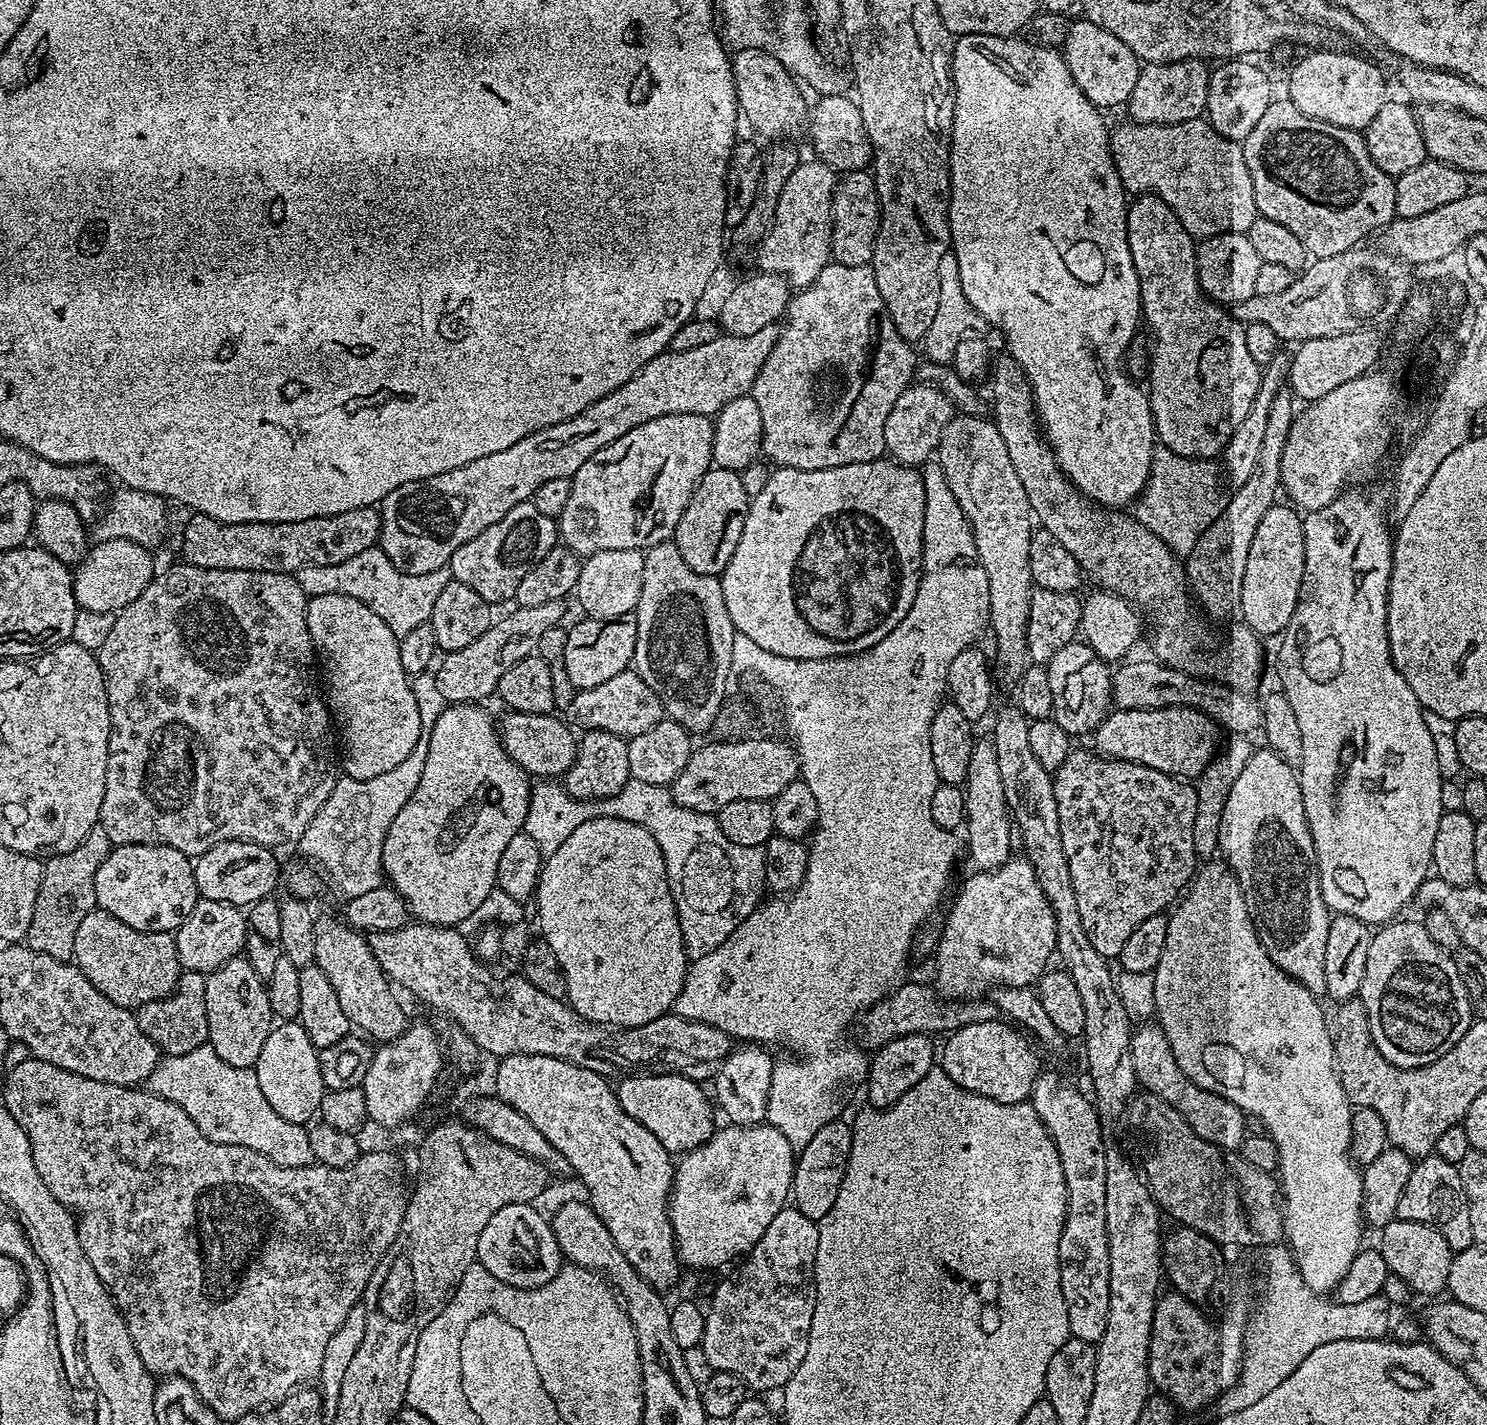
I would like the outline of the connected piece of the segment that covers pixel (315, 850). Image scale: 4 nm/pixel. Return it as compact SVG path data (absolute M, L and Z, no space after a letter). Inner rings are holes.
M421 734L418 746L410 750L410 758L394 766L394 770L386 770L386 774L378 774L378 778L365 780L341 775L322 810L314 814L310 826L306 826L300 835L299 855L319 865L327 879L336 883L341 897L367 894L385 883L382 842L386 842L386 830L390 830L390 822L394 822L398 810L410 802L414 786L418 786L418 778L422 778L422 770L426 770L427 753L428 737Z

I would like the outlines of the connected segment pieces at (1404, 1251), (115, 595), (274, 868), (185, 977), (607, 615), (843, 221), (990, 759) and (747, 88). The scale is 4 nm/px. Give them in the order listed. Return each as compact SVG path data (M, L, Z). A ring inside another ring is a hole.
M1394 1219L1385 1226L1379 1236L1378 1247L1382 1258L1386 1258L1389 1273L1402 1278L1402 1282L1406 1282L1406 1286L1410 1286L1413 1293L1420 1295L1421 1292L1424 1296L1436 1296L1447 1289L1454 1253L1446 1238L1438 1234L1438 1230L1422 1222Z
M126 539L91 545L73 571L77 607L86 612L114 614L134 602L156 575L151 554L147 547Z
M222 840L208 847L206 854L195 857L194 871L196 874L196 891L203 899L232 904L244 910L258 903L260 900L269 899L273 895L276 884L282 880L282 864L276 861L277 853L270 848L263 848L261 844L251 844L241 840Z
M181 971L180 981L175 990L166 998L158 998L154 1002L146 1002L135 1009L138 1030L154 1042L164 1056L190 1054L190 1050L198 1050L198 1046L208 1043L208 1027L206 1026L206 975L202 972Z
M606 550L587 557L582 563L574 593L575 600L592 620L612 621L631 615L637 606L645 574L642 550Z
M871 171L845 172L839 177L836 193L832 196L832 260L842 266L871 265L876 236L880 233L880 196Z
M977 739L970 754L970 770L968 779L962 785L966 802L966 829L968 828L968 844L966 840L966 856L972 859L972 868L982 872L993 872L1002 866L1013 852L1010 848L1010 817L1006 798L1002 790L1002 778L998 774L998 754L994 754L991 739Z
M760 47L741 48L733 53L731 62L739 111L757 132L757 137L765 136L768 142L772 142L777 138L791 137L788 135L799 128L801 131L809 115L810 104L804 101L796 77L782 66L782 62L778 62L775 52L767 52Z

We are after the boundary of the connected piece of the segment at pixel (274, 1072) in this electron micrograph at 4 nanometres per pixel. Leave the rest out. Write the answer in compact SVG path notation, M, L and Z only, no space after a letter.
M280 1022L272 1027L266 1043L262 1045L262 1054L258 1054L254 1071L258 1086L262 1086L262 1095L270 1106L274 1106L277 1114L286 1118L286 1122L307 1125L319 1113L326 1089L322 1082L319 1051L312 1056L296 1056L296 1044L288 1044L288 1039L294 1035L292 1027L288 1022Z

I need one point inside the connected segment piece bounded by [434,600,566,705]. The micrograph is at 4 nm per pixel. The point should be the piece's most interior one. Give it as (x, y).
(467, 676)

